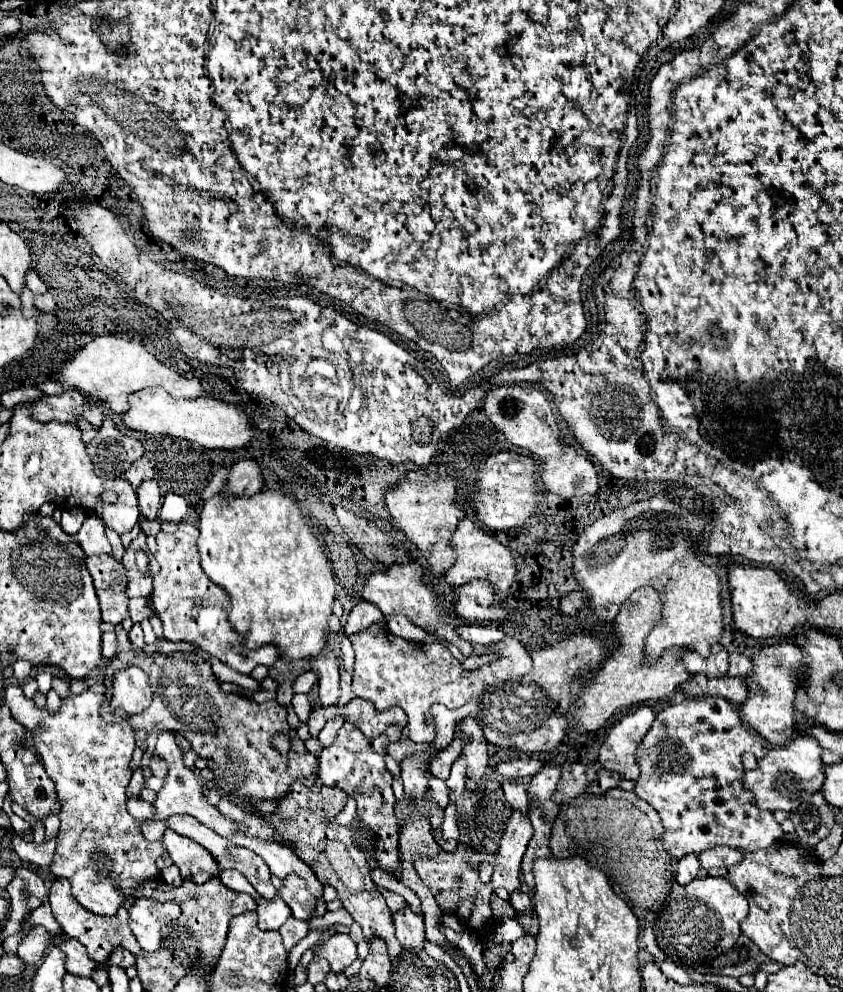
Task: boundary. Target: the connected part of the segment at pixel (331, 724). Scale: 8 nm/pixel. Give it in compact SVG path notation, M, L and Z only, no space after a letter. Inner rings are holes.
M333 718L333 720L329 720L327 724L325 724L325 728L319 732L319 742L321 742L321 746L331 746L333 744L333 740L335 740L335 736L337 736L337 732L339 732L339 728L343 726L343 722L341 722L341 718Z

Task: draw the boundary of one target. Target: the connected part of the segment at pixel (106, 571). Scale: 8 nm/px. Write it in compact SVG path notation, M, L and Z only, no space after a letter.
M89 556L87 558L89 572L95 582L95 590L101 602L101 614L103 622L121 624L129 616L127 608L127 574L125 566L117 562L113 556Z

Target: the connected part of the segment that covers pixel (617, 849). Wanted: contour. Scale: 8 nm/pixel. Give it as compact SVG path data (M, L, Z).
M613 788L607 794L577 796L569 804L561 804L551 832L551 850L555 858L581 856L605 872L617 896L639 910L637 918L643 918L647 904L661 904L673 886L671 860L665 854L661 830L659 814L645 800Z

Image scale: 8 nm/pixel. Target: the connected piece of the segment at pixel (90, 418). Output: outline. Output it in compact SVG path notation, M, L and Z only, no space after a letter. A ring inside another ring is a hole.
M89 404L89 406L85 406L85 412L83 412L83 418L87 420L87 422L91 422L91 426L93 428L101 428L101 424L103 424L103 408L101 406L95 406L95 404Z

